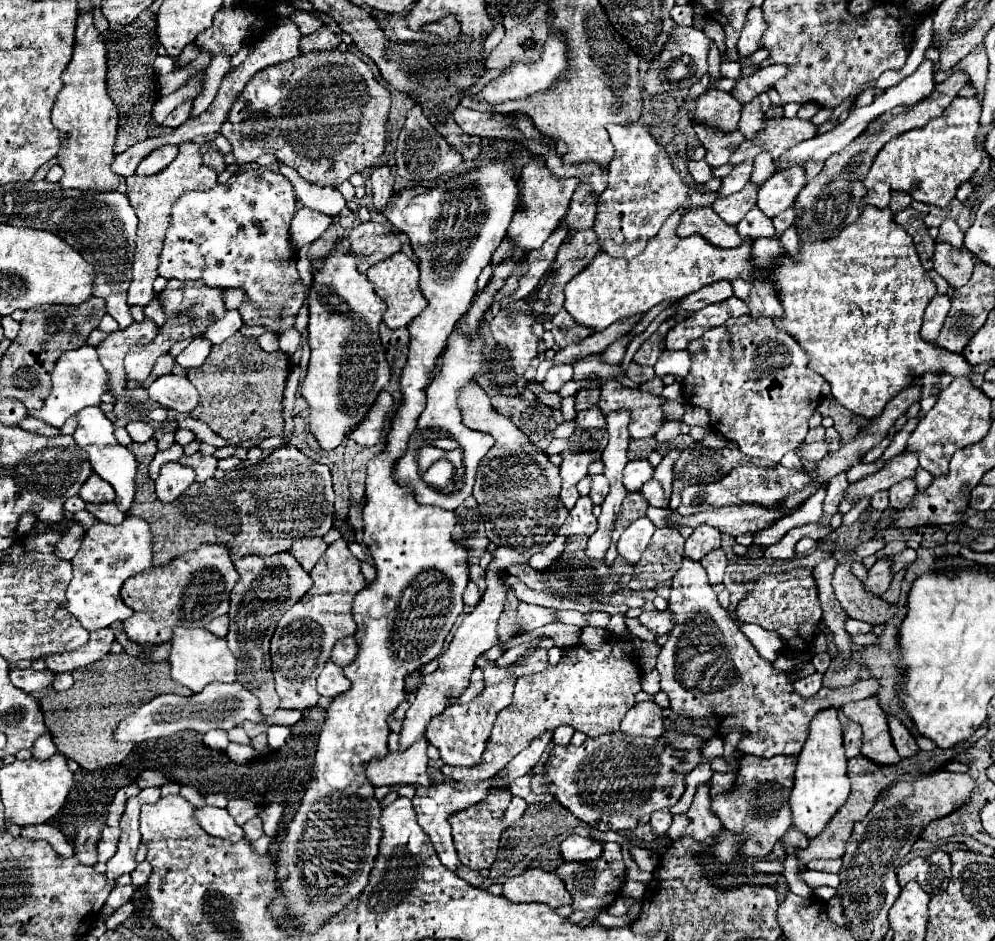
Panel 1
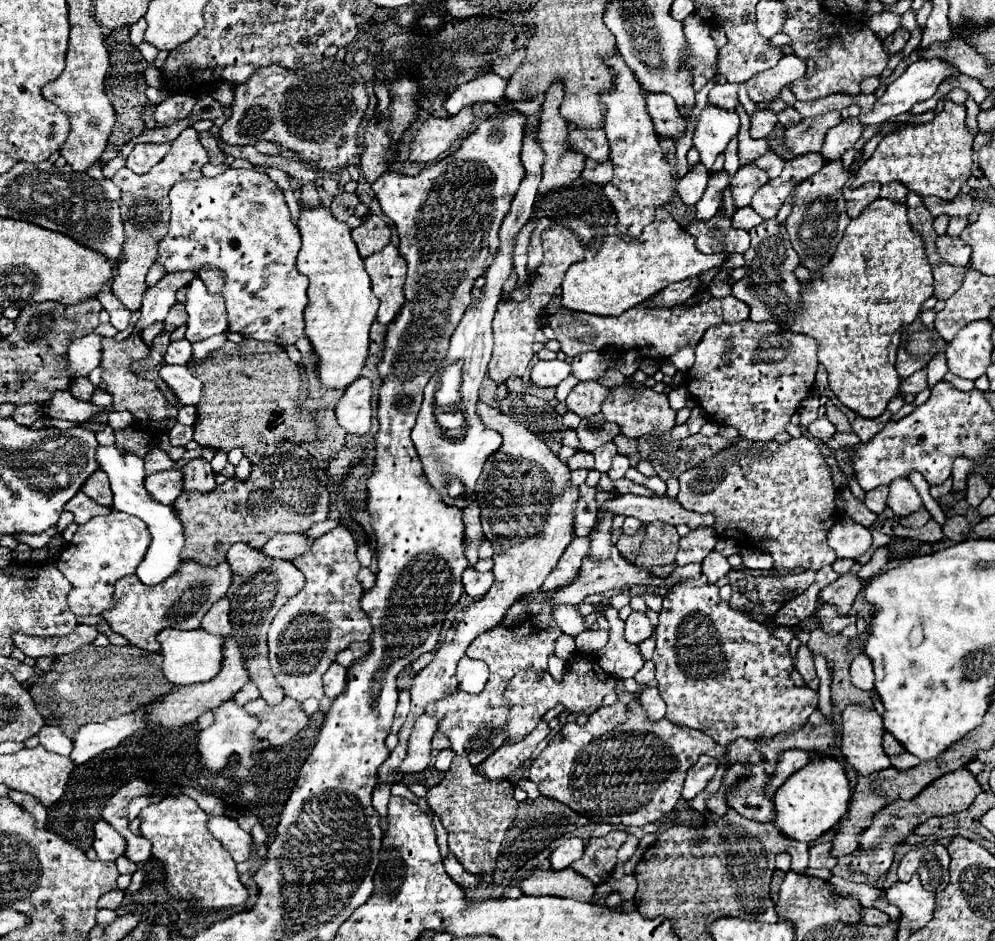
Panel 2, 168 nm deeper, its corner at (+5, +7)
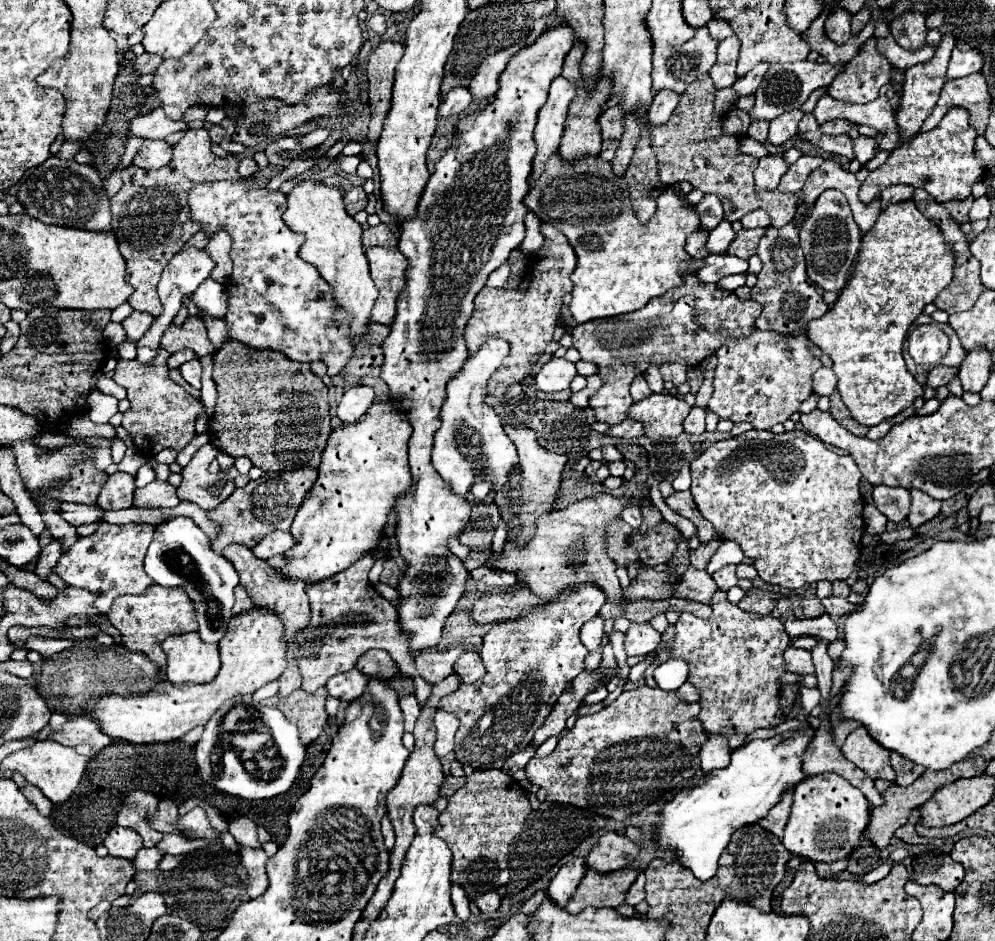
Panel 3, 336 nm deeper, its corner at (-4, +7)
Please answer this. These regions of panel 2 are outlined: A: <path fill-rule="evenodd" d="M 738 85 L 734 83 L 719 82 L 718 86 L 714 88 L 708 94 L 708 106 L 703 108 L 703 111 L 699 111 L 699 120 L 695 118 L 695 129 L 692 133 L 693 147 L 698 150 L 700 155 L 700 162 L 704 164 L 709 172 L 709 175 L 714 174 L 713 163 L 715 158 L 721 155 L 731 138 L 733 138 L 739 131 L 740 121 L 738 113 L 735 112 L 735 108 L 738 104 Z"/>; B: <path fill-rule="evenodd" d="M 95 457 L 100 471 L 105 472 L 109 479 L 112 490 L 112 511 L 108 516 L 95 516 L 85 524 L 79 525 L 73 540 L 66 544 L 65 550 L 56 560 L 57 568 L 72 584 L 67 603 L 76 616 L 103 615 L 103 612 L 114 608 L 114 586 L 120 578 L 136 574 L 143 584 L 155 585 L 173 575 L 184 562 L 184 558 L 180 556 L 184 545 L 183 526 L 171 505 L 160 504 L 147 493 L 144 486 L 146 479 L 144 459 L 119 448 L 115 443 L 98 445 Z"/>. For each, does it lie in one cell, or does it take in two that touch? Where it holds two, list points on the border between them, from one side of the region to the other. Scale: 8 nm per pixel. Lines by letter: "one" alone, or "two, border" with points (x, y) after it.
A: two, border (708, 105), (711, 104), (724, 109), (734, 110)
B: two, border (112, 509), (138, 517), (146, 525), (150, 533), (150, 544), (135, 570), (136, 573)

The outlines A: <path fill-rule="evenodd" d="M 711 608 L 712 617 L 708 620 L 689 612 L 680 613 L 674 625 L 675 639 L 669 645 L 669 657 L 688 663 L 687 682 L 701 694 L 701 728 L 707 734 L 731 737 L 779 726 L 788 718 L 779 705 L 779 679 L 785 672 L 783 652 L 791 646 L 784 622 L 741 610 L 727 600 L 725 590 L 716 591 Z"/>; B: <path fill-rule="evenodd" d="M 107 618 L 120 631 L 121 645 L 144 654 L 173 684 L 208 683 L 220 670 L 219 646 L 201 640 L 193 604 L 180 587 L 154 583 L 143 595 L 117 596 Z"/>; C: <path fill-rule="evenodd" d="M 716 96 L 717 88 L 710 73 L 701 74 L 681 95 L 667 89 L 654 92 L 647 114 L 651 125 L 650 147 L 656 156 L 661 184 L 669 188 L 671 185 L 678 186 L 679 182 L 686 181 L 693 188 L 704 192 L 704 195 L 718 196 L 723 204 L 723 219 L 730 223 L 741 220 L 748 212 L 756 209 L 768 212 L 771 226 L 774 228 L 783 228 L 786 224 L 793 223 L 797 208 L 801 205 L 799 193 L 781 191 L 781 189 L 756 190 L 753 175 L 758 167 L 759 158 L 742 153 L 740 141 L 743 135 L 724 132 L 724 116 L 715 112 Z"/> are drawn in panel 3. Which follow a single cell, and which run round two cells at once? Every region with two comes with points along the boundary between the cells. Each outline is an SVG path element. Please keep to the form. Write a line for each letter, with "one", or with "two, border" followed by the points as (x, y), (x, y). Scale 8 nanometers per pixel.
A: one
B: two, border (196, 631), (169, 635), (161, 643), (165, 660), (163, 670)
C: two, border (681, 95), (668, 119), (661, 125), (651, 127)

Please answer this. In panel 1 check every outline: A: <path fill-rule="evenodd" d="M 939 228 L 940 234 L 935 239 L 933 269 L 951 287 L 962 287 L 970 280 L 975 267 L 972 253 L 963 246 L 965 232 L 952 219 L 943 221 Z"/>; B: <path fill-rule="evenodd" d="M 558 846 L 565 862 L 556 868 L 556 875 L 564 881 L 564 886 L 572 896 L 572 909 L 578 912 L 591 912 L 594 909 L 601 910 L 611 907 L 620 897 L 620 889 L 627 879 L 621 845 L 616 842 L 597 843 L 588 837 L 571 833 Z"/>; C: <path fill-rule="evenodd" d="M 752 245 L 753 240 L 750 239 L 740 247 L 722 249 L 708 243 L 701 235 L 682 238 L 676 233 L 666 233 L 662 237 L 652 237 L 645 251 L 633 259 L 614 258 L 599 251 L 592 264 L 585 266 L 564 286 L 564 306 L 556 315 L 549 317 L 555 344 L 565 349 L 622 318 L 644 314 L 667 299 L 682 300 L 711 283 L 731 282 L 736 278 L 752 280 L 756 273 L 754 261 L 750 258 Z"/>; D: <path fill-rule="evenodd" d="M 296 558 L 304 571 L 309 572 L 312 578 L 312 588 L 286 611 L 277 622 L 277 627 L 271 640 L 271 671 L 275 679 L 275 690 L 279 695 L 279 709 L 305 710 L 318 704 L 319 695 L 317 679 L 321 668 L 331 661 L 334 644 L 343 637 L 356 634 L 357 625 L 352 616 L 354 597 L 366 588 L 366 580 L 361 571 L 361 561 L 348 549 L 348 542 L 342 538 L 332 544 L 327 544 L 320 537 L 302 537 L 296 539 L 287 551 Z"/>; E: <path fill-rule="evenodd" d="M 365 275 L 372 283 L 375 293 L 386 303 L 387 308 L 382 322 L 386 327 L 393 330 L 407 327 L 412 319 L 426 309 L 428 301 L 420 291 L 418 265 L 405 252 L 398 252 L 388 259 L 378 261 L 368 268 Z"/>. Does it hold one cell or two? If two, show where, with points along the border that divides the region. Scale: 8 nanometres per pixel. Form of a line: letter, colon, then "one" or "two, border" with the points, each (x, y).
A: two, border (935, 242), (945, 241), (953, 248), (962, 246)
B: two, border (602, 843), (601, 853), (597, 858), (580, 862), (564, 862)
C: two, border (563, 307), (577, 322), (589, 326), (596, 331)
D: two, border (328, 544), (319, 558), (309, 572)
E: one

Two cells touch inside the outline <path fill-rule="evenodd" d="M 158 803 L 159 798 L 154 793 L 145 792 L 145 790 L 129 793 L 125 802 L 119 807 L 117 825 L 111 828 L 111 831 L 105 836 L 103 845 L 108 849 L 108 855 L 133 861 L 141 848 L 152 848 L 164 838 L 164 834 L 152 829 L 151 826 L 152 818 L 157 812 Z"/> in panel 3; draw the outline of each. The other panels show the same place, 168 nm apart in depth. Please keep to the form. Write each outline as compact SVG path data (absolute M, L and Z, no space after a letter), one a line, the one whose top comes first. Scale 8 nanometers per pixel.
M137 790L129 793L119 807L117 825L135 830L143 838L143 847L156 846L164 834L152 829L151 821L157 812L159 798L151 792Z
M116 825L105 836L103 845L108 849L108 855L133 861L143 848L143 838L135 830Z

